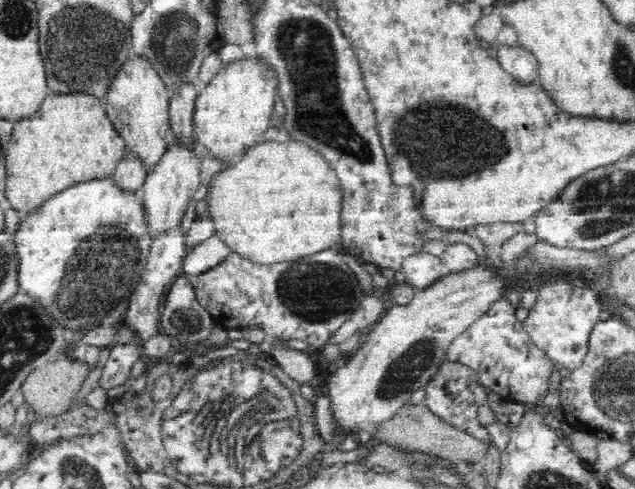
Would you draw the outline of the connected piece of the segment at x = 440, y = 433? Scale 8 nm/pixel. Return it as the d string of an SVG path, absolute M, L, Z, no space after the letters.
M407 402L395 418L377 425L374 442L387 443L395 447L409 449L409 451L431 453L431 455L453 461L455 465L481 462L486 456L488 448L493 445L491 440L489 442L481 441L468 432L454 427L452 424L447 424L429 411L423 402L417 405Z

